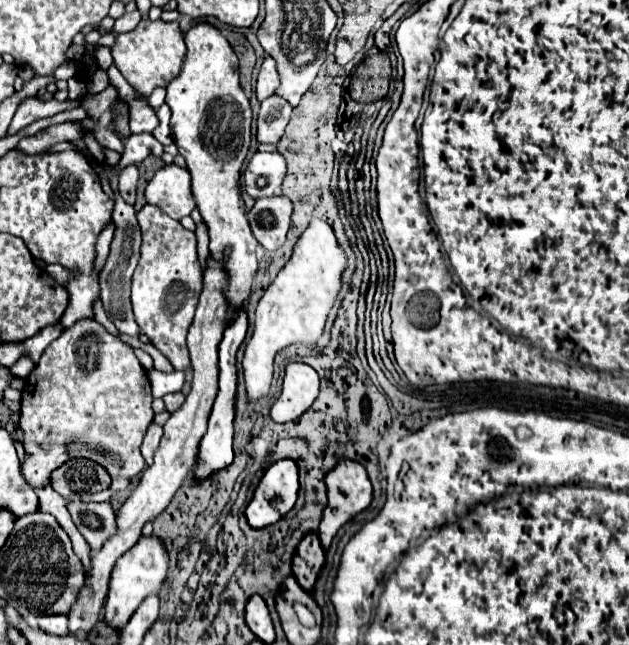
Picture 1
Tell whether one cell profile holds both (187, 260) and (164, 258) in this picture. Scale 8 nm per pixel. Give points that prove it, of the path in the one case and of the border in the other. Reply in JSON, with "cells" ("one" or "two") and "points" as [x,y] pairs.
{"cells":"one","points":[[176,259]]}

